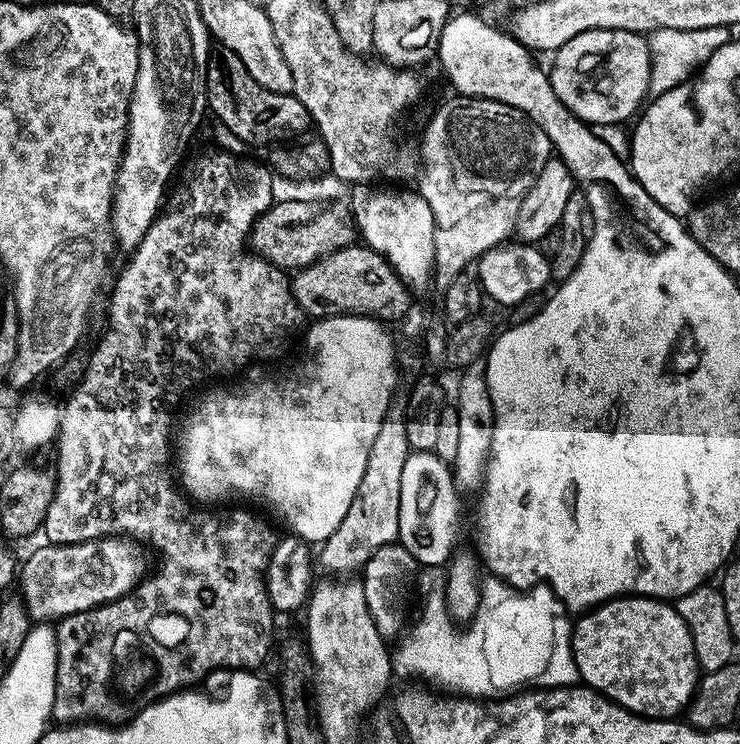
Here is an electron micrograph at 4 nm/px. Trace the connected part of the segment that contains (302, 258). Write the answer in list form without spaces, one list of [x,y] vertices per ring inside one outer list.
[[[306,201],[273,203],[267,212],[259,216],[252,228],[251,251],[276,268],[299,270],[308,268],[315,260],[320,260],[340,248],[349,248],[358,240],[356,221],[339,206],[336,202],[328,202],[320,207],[310,206]]]

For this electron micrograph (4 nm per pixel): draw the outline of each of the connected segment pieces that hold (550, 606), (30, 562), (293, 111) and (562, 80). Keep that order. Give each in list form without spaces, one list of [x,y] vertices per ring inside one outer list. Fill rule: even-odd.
[[[488,574],[481,579],[480,605],[472,619],[467,621],[465,628],[468,629],[455,636],[452,633],[454,621],[448,615],[444,593],[436,590],[429,594],[420,621],[413,628],[411,625],[407,629],[406,635],[399,641],[401,644],[391,653],[393,673],[397,677],[421,676],[432,683],[429,685],[439,686],[449,693],[465,698],[507,698],[529,686],[536,690],[573,687],[580,680],[580,671],[576,669],[572,657],[573,625],[570,620],[568,624],[569,617],[565,612],[564,605],[543,582],[534,588],[521,590],[512,588],[507,580],[499,580],[496,576]]]
[[[128,538],[84,540],[81,544],[45,543],[43,547],[34,549],[25,560],[22,560],[18,568],[18,588],[20,584],[21,592],[19,595],[28,610],[28,619],[32,622],[56,622],[65,616],[73,616],[109,604],[112,600],[128,595],[141,580],[145,579],[149,571],[148,560],[143,552],[145,549]]]
[[[213,43],[208,49],[206,90],[211,115],[213,112],[217,116],[215,119],[229,127],[245,146],[268,146],[287,137],[284,136],[287,132],[304,134],[309,131],[310,117],[299,98],[286,92],[266,90],[266,86],[258,86],[258,82],[250,78],[250,70],[246,70],[242,58],[238,58],[238,54],[234,54],[234,50],[225,44]]]
[[[622,30],[583,32],[562,45],[554,53],[553,60],[556,61],[550,67],[550,79],[558,98],[579,120],[589,125],[631,121],[641,111],[644,96],[649,95],[652,55],[647,39],[641,33]]]

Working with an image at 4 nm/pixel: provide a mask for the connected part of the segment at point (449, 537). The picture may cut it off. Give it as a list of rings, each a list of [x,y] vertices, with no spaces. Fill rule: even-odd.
[[[409,451],[406,466],[402,466],[402,502],[398,506],[398,542],[416,559],[417,565],[440,564],[453,555],[456,544],[456,531],[460,528],[460,512],[456,509],[458,489],[454,483],[454,472],[435,451]]]

